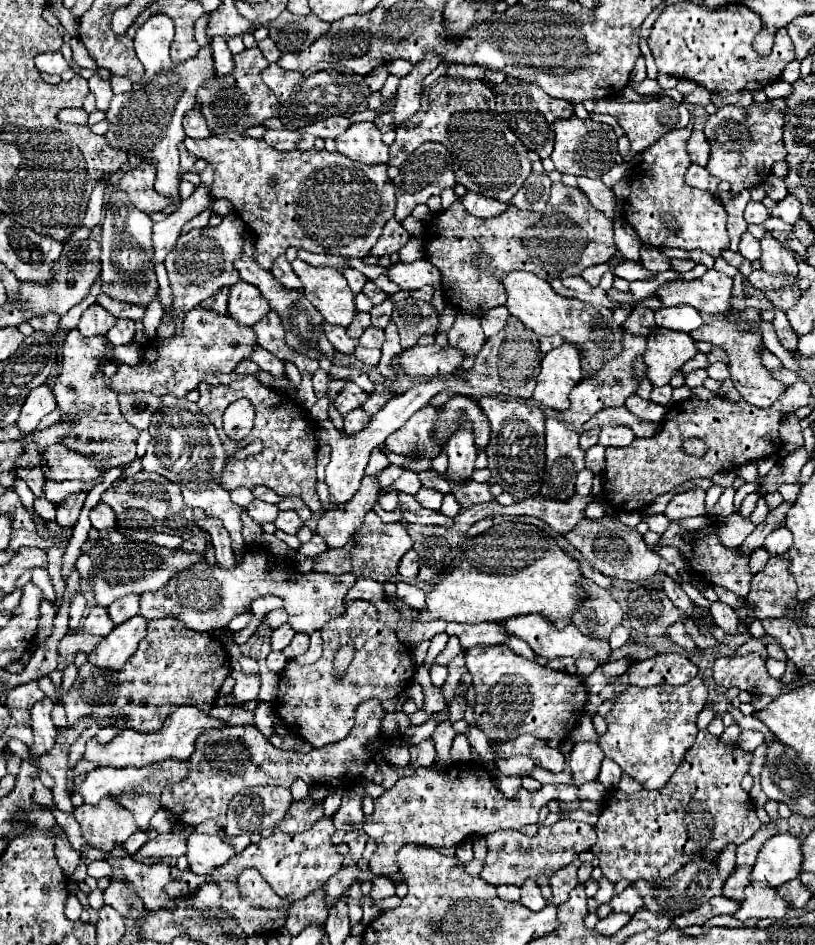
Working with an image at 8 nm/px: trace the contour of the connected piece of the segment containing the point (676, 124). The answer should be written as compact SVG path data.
M664 96L660 100L650 100L650 102L628 103L603 98L596 102L593 113L608 114L618 120L618 124L624 128L624 132L626 132L626 136L630 140L630 154L644 152L648 146L652 146L652 142L656 142L668 130L686 128L688 126L688 120L690 120L690 112L684 106L684 102L674 102L668 96Z

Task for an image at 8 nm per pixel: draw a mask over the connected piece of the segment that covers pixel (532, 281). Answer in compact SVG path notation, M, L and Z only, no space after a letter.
M528 272L508 274L508 278L504 278L504 288L508 292L508 304L506 304L508 312L512 316L518 316L528 330L536 332L538 336L560 334L564 342L570 342L580 350L580 364L582 364L584 376L594 376L608 360L612 360L622 352L620 350L622 326L616 324L608 308L558 296L550 288L550 282L544 282L542 278L536 278L534 274L528 274Z

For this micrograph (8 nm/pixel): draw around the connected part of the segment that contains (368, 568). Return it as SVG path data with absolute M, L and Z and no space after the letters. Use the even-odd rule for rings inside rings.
M370 510L364 518L364 524L360 526L360 530L356 530L356 534L346 542L346 546L336 548L336 550L328 550L328 554L322 554L316 558L314 570L320 572L328 572L328 574L344 574L344 572L352 572L356 576L366 576L372 578L380 584L384 584L386 580L390 580L396 572L398 572L398 562L402 558L404 552L408 552L412 548L412 538L408 534L406 522L392 522L392 524L384 524L374 510Z

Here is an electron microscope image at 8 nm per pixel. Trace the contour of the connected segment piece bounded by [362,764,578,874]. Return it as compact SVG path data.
M452 764L444 772L418 768L414 778L402 778L396 786L374 800L374 814L366 818L362 830L376 840L378 848L370 858L370 870L376 874L396 874L396 854L404 844L420 846L456 846L468 836L486 836L496 830L520 830L524 824L536 824L538 810L550 800L578 800L576 786L548 784L538 792L520 790L516 800L502 796L490 776L470 776L470 766Z

